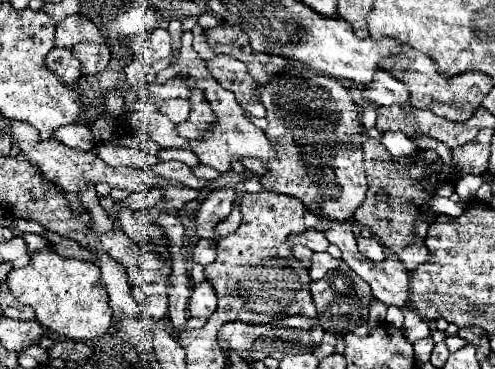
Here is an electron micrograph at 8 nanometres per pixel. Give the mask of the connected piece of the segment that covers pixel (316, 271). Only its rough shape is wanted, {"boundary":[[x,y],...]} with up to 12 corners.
{"boundary":[[327,252],[311,256],[309,276],[321,280],[327,270],[335,270],[341,260]]}

